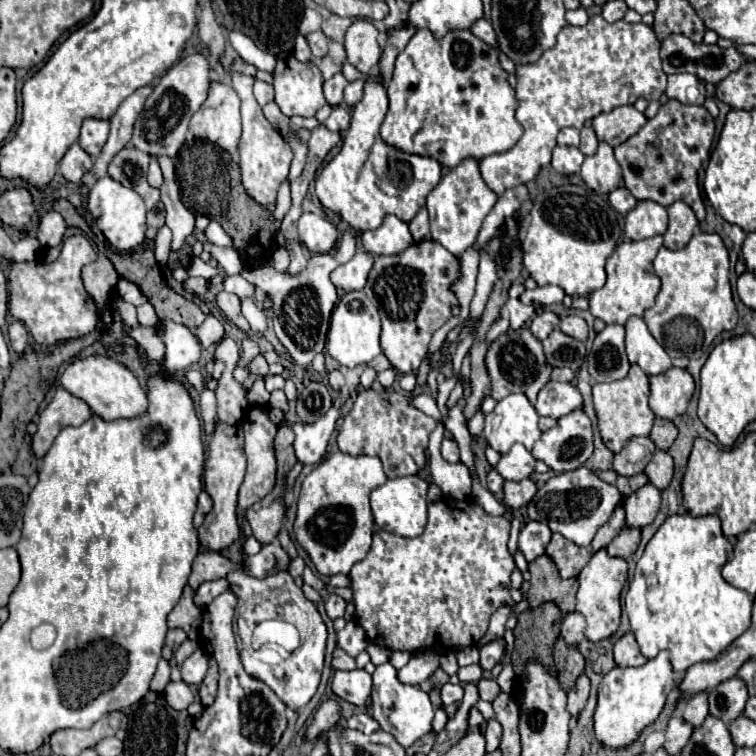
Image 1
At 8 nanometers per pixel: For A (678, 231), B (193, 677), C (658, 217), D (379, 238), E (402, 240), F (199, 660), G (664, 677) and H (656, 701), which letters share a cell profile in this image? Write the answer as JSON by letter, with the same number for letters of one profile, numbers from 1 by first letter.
{"A":1,"B":2,"C":3,"D":4,"E":4,"F":2,"G":5,"H":5}

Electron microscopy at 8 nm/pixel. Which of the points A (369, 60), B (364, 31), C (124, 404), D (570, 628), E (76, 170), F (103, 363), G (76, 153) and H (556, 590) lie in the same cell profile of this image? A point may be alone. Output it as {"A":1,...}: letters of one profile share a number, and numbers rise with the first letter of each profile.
{"A":1,"B":1,"C":2,"D":3,"E":4,"F":2,"G":4,"H":5}

